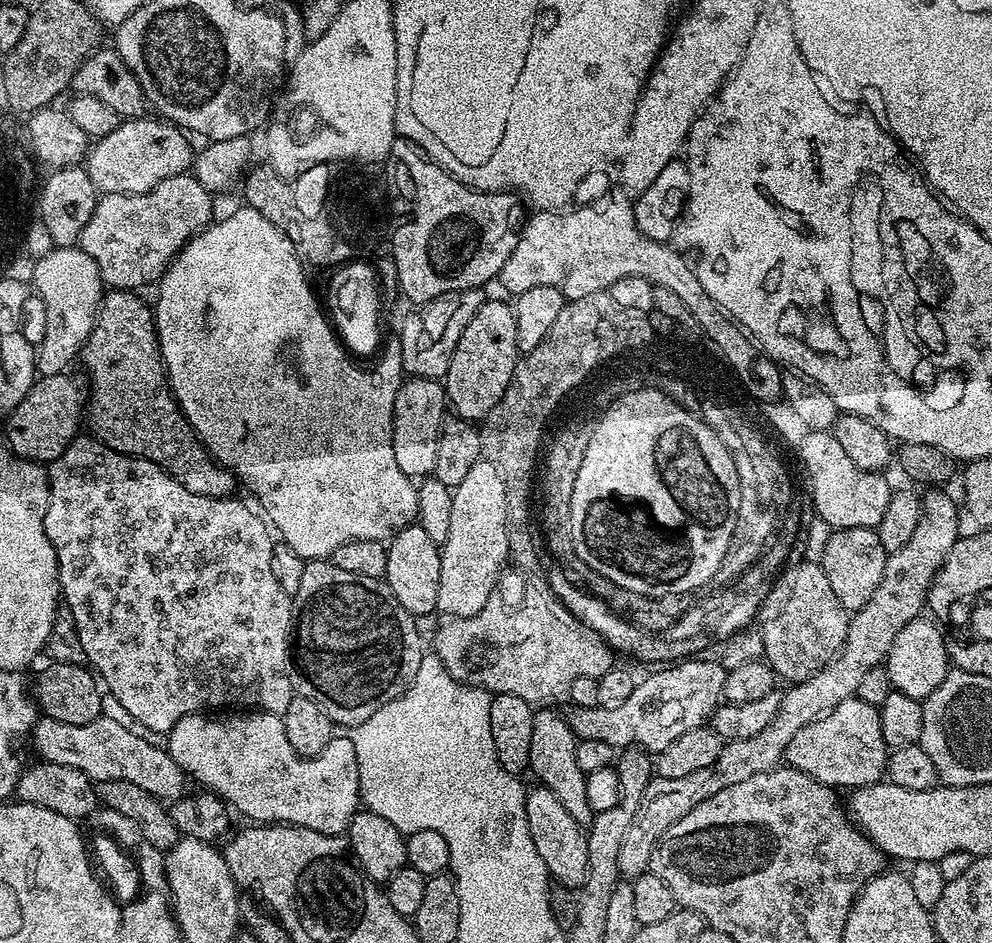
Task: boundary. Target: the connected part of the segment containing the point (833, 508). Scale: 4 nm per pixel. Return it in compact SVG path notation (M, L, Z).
M809 430L800 441L798 451L800 464L808 475L807 495L811 497L815 515L824 519L829 529L877 528L893 494L879 471L867 472L856 466L828 430Z

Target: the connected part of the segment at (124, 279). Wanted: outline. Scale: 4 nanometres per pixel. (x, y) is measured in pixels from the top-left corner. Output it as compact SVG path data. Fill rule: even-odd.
M191 174L166 178L166 182L158 182L148 192L142 194L118 194L109 192L101 195L96 201L94 214L90 214L90 222L86 222L86 230L82 230L78 246L94 262L98 262L100 279L112 290L144 290L147 284L155 285L164 275L172 259L179 254L197 234L213 223L213 193L202 186Z

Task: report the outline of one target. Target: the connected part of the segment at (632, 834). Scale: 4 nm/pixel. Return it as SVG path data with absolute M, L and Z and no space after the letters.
M944 490L925 491L918 530L914 530L902 550L888 553L886 570L882 570L882 582L878 582L878 590L874 590L866 606L851 613L846 642L841 646L840 653L826 666L822 666L822 670L810 678L793 683L789 687L792 689L781 695L778 714L774 714L774 720L760 734L727 741L716 761L702 770L694 770L682 778L656 776L646 786L638 802L638 810L626 834L622 834L622 843L618 846L621 877L635 878L649 871L657 842L662 834L666 834L666 830L670 830L670 826L674 826L674 822L678 822L678 818L690 814L690 810L706 802L706 798L714 798L718 790L726 790L726 786L746 782L746 778L754 778L754 774L762 774L777 767L784 760L784 751L786 746L790 746L790 738L794 738L802 726L810 726L810 722L826 718L826 714L831 714L836 707L842 706L842 702L855 696L860 679L887 661L890 646L894 646L894 638L898 638L902 626L925 611L930 586L961 535L960 516L956 513L955 502Z

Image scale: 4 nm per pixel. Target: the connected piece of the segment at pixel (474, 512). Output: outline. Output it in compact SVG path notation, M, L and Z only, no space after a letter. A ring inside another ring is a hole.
M483 458L476 461L474 466L462 478L460 485L452 493L450 506L450 534L440 549L441 572L438 574L438 602L436 612L444 618L453 616L473 616L486 606L490 594L496 589L496 582L501 572L505 571L509 563L508 555L508 516L510 505L508 503L508 487L502 474L489 460Z

